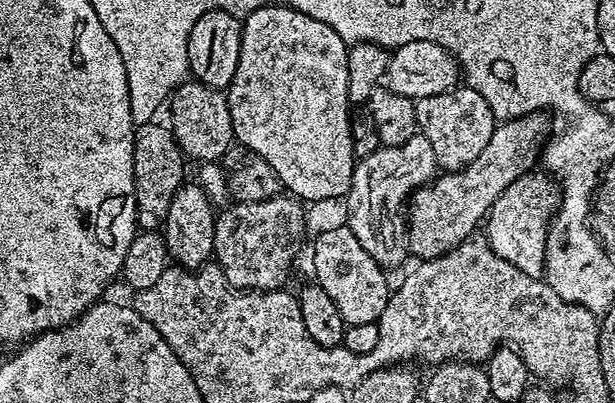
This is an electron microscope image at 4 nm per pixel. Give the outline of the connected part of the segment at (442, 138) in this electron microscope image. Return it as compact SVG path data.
M458 86L443 94L431 94L431 98L419 98L413 109L417 115L417 126L420 135L431 142L435 150L438 169L445 172L460 172L479 154L483 154L483 146L491 142L491 134L495 127L493 111L487 106L487 98L474 88Z

